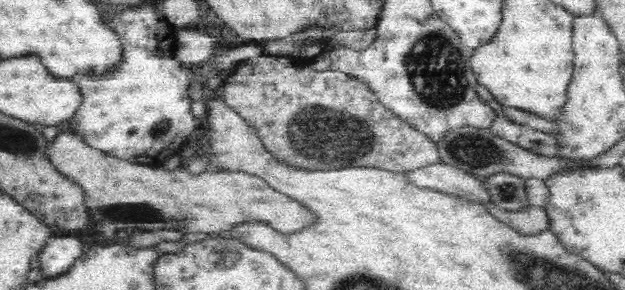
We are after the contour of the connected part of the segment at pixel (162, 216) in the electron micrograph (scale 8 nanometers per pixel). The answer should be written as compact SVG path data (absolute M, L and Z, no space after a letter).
M62 124L58 133L46 148L46 157L58 172L62 173L70 182L75 182L84 189L84 205L90 212L90 218L96 224L110 226L110 222L132 222L138 224L140 214L140 230L182 230L182 232L221 232L230 231L232 226L240 222L262 221L268 222L274 230L283 234L292 234L298 228L310 226L314 222L312 211L300 206L300 203L272 190L262 178L244 172L209 171L210 174L192 176L185 166L173 171L166 170L161 165L141 165L118 158L116 155L96 150L82 138L73 125Z

